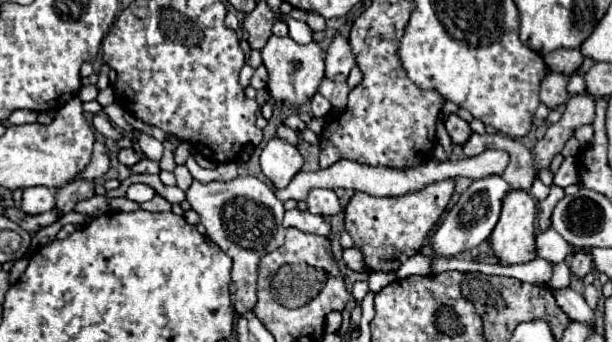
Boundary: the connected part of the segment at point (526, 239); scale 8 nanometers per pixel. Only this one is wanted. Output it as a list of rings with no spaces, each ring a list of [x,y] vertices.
[[[512,190],[502,204],[502,214],[496,228],[490,234],[490,246],[494,256],[502,266],[526,264],[536,258],[536,234],[534,234],[534,220],[536,220],[536,200],[524,190]]]

